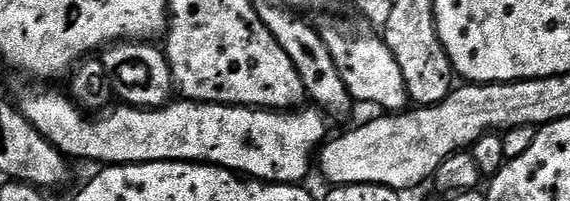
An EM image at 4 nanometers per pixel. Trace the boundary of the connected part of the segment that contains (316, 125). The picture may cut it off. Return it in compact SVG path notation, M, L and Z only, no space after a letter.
M32 86L20 96L20 113L50 141L59 152L73 161L97 160L97 165L113 164L160 164L164 160L177 162L207 162L217 168L226 168L244 178L259 180L265 184L299 185L308 176L308 167L313 167L318 149L329 135L329 117L315 106L299 110L269 110L246 108L235 104L197 104L183 98L169 102L162 108L129 108L116 106L112 116L100 114L93 119L77 108L75 100L55 92L52 86Z

